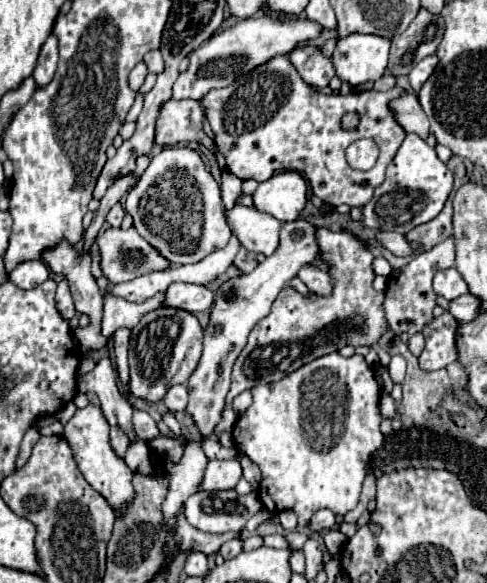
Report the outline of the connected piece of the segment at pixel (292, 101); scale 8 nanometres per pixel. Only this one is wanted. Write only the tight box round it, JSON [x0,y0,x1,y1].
[201,56,405,208]

